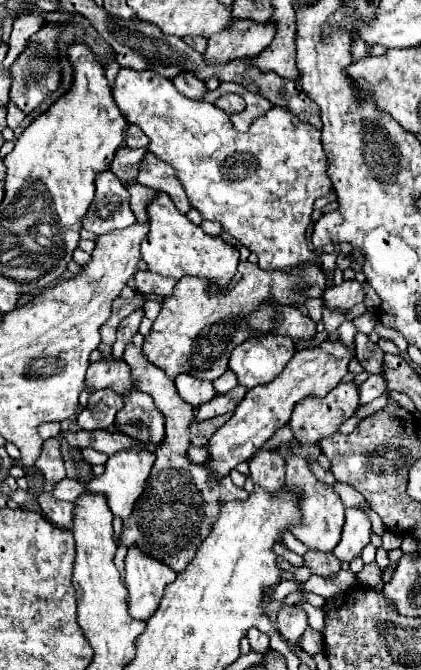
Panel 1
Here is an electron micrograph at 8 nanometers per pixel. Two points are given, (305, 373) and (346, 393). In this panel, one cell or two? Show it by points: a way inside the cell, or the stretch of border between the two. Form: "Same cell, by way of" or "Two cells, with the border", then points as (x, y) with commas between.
Two cells, with the border (289, 423), (295, 405), (300, 400), (308, 396), (324, 397), (330, 390), (333, 390), (338, 384), (342, 383)

